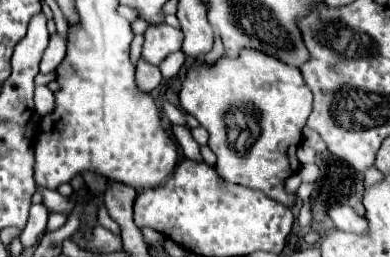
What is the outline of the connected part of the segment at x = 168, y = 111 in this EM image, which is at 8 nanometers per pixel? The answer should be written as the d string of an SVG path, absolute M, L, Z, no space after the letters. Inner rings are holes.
M167 101L162 102L162 109L172 124L187 126L185 114L181 109Z

